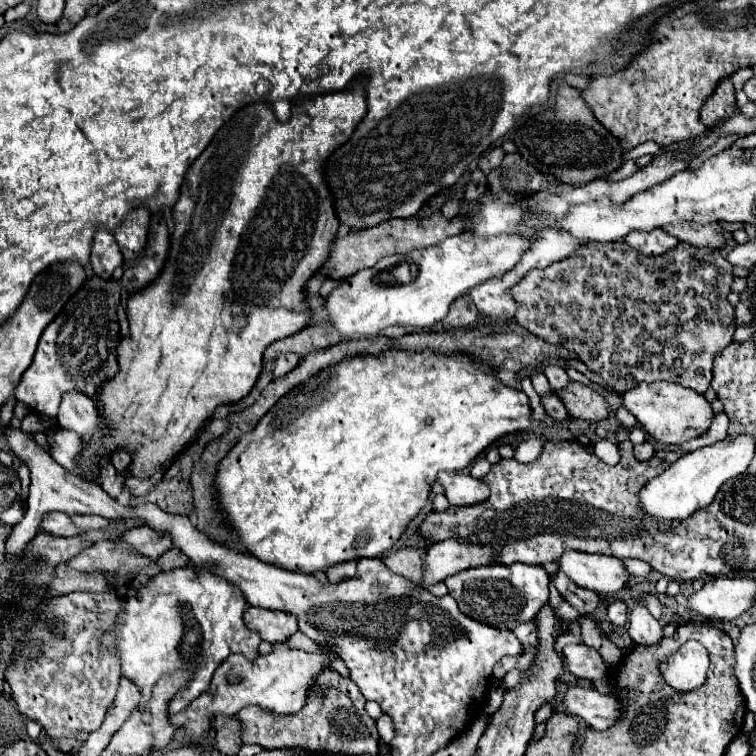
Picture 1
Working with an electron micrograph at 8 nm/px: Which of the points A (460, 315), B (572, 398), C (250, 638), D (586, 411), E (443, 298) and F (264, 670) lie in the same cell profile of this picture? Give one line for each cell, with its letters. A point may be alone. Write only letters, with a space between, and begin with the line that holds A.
A
B D
C
E
F

